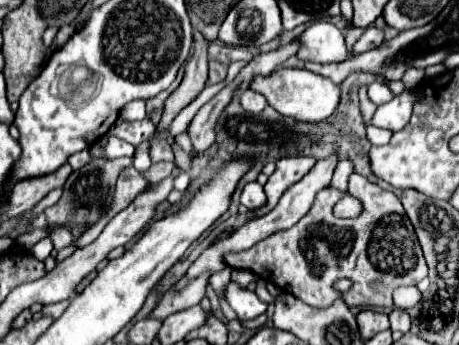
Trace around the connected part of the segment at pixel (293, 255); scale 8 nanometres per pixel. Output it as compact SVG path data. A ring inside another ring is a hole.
M354 172L350 194L364 204L364 212L358 218L340 220L332 216L338 192L334 188L324 188L298 224L260 240L244 252L226 255L225 263L233 269L250 270L264 282L272 282L280 290L316 308L330 306L336 296L342 296L348 306L392 308L394 288L414 286L428 276L422 248L394 192L384 190ZM338 278L350 278L352 288L344 294L336 294L332 284Z

